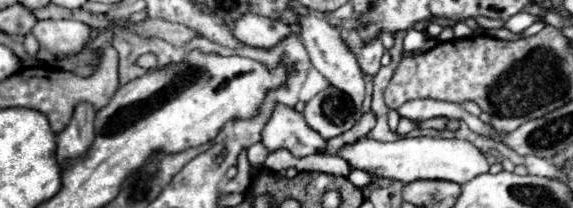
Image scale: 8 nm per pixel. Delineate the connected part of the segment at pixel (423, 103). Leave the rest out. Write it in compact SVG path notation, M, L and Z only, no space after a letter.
M417 98L417 100L409 100L405 102L399 110L401 116L411 118L411 120L427 120L427 118L435 118L435 116L445 116L445 118L457 118L463 120L467 126L471 126L473 132L481 134L481 136L489 136L491 130L489 126L485 126L485 122L481 122L477 116L469 114L467 110L463 110L461 104L455 102L441 102L441 100L431 100L431 98Z

